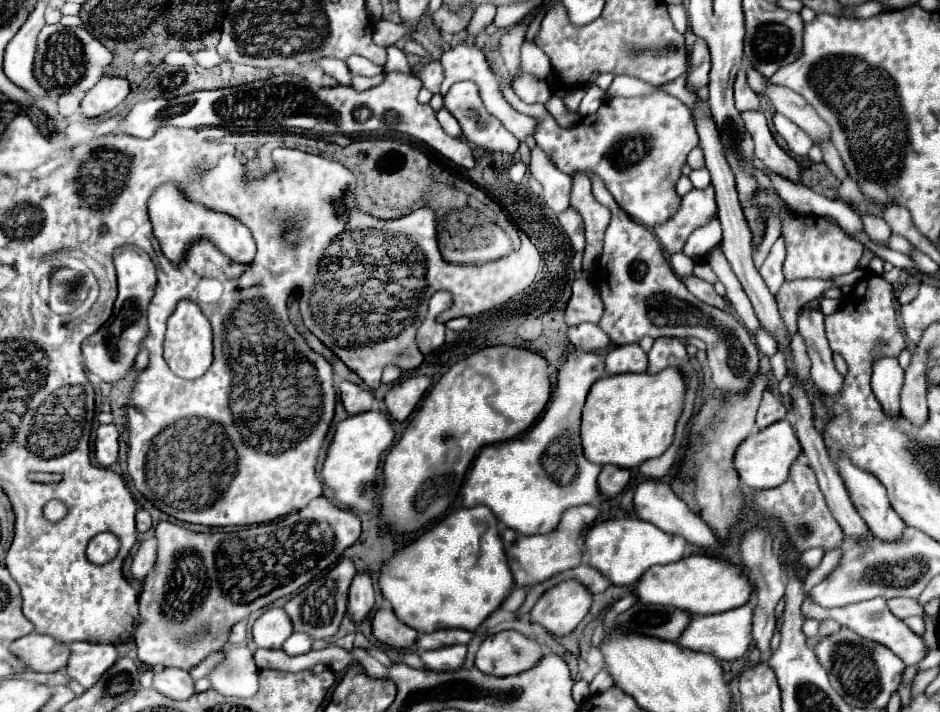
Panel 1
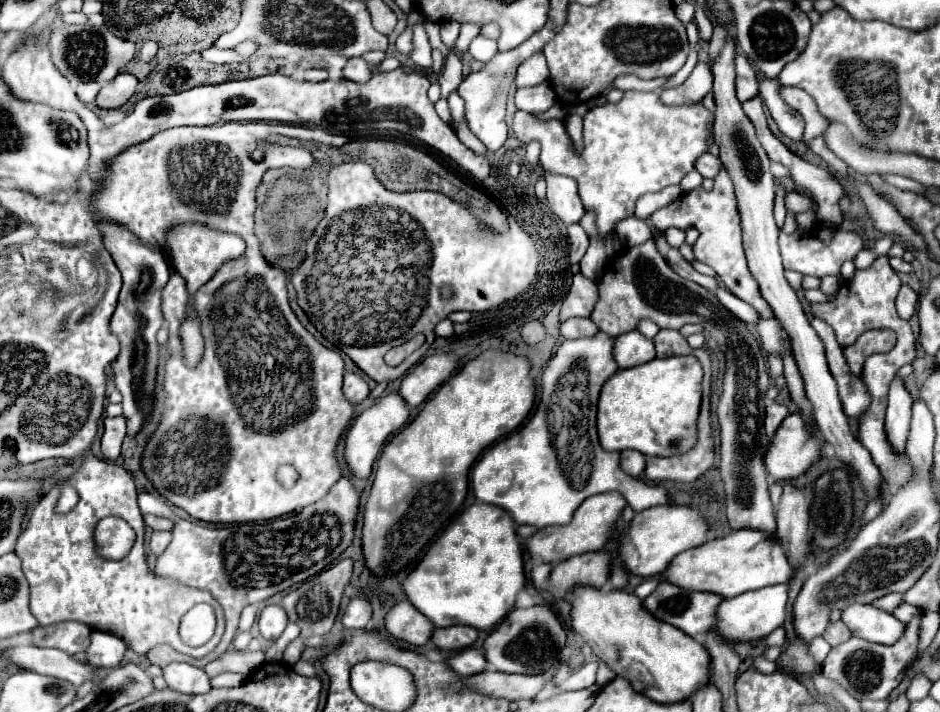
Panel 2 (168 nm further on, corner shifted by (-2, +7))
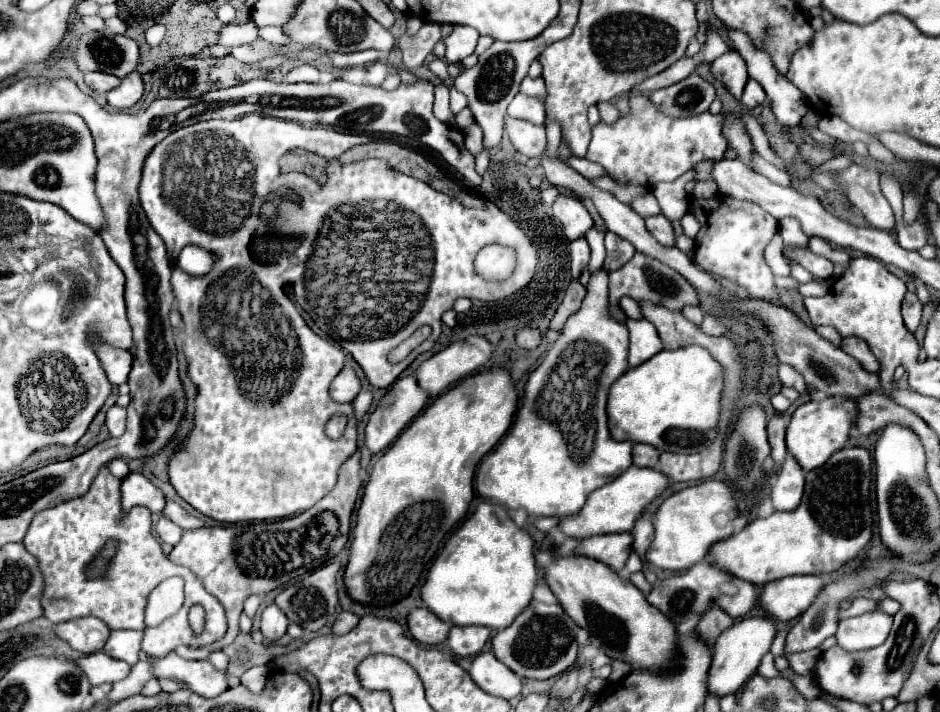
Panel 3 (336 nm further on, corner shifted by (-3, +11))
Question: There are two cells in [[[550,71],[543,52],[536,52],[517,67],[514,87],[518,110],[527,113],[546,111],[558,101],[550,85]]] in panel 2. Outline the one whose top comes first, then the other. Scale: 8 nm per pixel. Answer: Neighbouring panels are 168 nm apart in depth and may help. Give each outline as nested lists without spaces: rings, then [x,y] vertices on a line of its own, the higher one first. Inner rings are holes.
[[[540,51],[532,54],[530,58],[517,67],[513,86],[516,89],[535,87],[542,82],[548,82],[549,77],[550,71],[547,60],[543,52]]]
[[[550,81],[542,82],[535,87],[516,89],[514,94],[515,104],[518,110],[527,113],[538,113],[546,111],[558,101],[557,95],[550,85]]]

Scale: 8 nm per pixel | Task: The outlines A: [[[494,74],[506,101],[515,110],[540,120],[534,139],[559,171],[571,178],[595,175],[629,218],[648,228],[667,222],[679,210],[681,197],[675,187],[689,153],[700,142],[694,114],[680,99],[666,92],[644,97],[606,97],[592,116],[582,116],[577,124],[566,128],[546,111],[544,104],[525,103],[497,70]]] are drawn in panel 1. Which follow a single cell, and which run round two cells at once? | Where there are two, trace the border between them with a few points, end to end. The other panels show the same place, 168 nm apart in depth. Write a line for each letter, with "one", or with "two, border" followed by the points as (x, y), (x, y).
A: one

